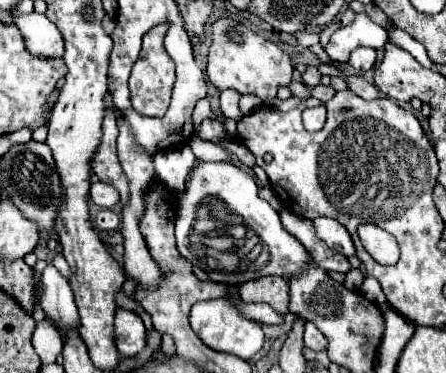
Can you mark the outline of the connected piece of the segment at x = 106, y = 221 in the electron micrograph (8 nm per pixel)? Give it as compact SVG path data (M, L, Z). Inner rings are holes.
M102 209L102 211L98 211L98 215L94 217L92 223L94 223L94 229L98 229L98 231L116 231L120 217L112 209Z

